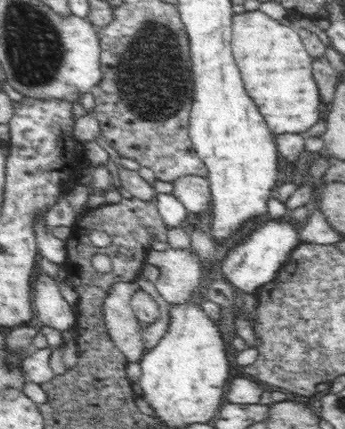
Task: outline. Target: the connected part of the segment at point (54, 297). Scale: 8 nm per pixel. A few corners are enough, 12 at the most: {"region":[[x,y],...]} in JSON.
{"region":[[40,273],[34,309],[42,325],[74,328],[76,311],[54,278]]}

